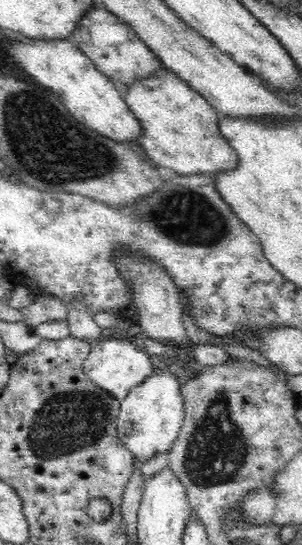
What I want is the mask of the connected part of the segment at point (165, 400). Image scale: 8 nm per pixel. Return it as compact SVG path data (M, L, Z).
M154 369L144 382L132 388L128 397L120 402L117 430L127 450L141 463L148 462L155 454L169 452L184 425L185 405L182 384L174 372Z

